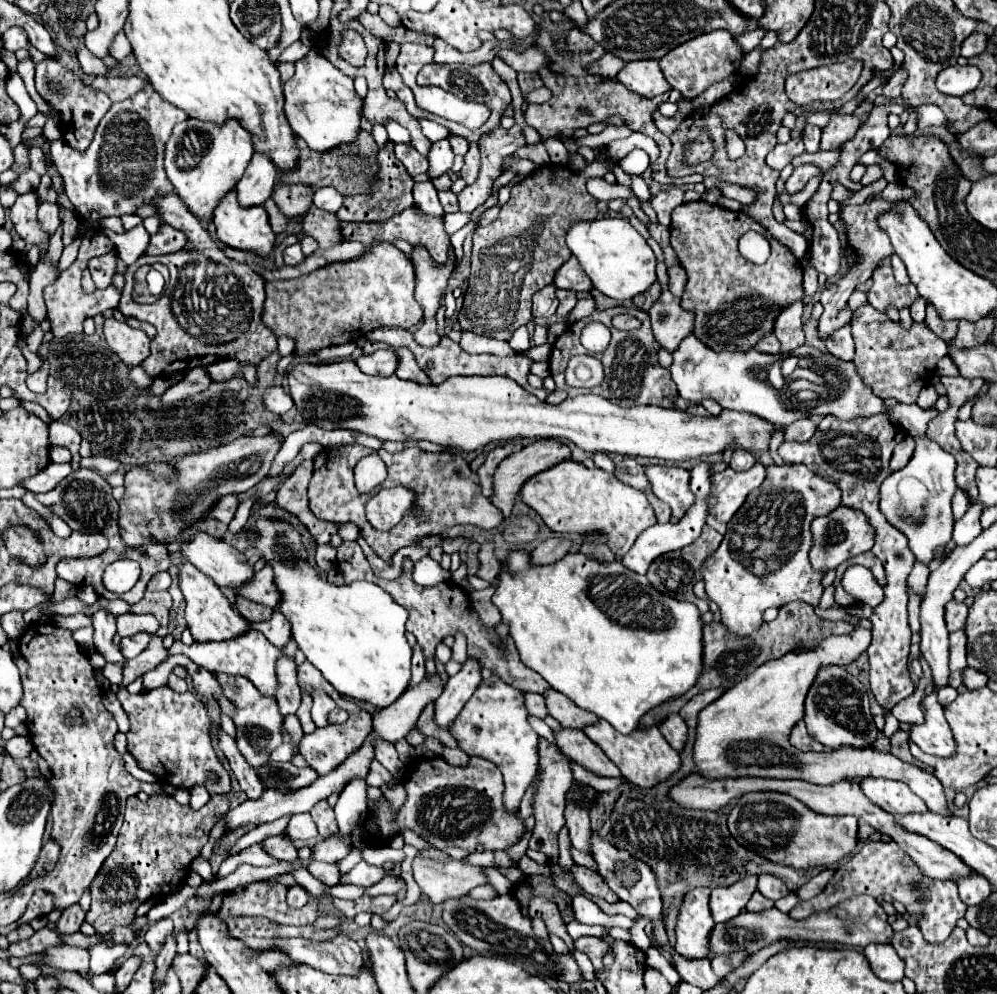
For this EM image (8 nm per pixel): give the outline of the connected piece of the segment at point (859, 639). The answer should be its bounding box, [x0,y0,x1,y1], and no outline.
[693,626,953,816]

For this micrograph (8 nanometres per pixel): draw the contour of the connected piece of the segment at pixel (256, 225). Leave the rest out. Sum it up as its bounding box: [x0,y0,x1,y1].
[213,190,275,258]

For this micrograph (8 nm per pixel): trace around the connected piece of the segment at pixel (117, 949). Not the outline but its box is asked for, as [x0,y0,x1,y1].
[81,944,133,978]

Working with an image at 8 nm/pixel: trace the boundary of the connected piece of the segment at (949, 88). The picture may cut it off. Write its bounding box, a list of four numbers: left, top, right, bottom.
[937,66,981,96]

